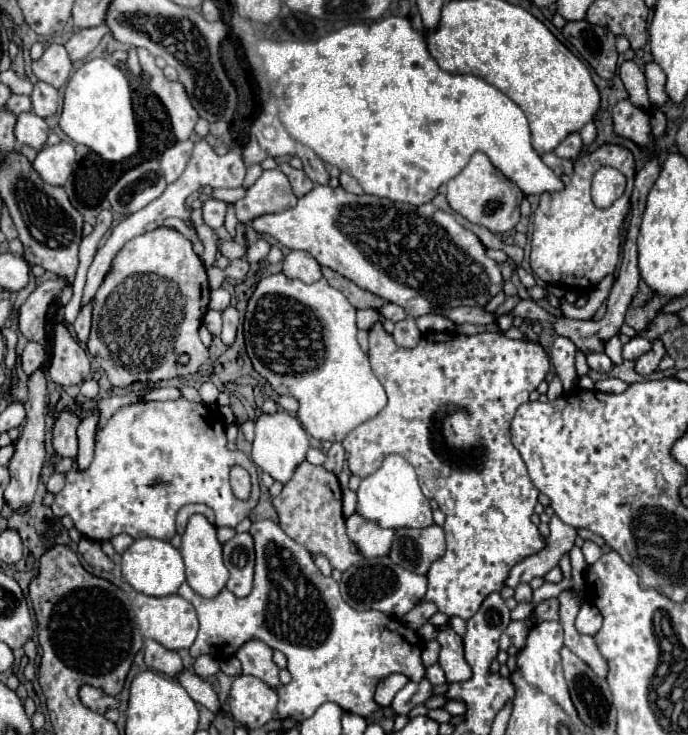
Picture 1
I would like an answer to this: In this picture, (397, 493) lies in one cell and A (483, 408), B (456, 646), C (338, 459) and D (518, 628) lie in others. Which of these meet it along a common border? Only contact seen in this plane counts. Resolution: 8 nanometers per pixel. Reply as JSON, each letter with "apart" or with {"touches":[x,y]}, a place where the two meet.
{"A":{"touches":[410,464]},"B":"apart","C":"apart","D":"apart"}

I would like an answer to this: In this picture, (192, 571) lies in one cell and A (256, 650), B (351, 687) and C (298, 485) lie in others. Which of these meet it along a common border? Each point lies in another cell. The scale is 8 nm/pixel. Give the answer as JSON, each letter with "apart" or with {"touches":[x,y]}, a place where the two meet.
{"A":"apart","B":{"touches":[200,594]},"C":"apart"}

